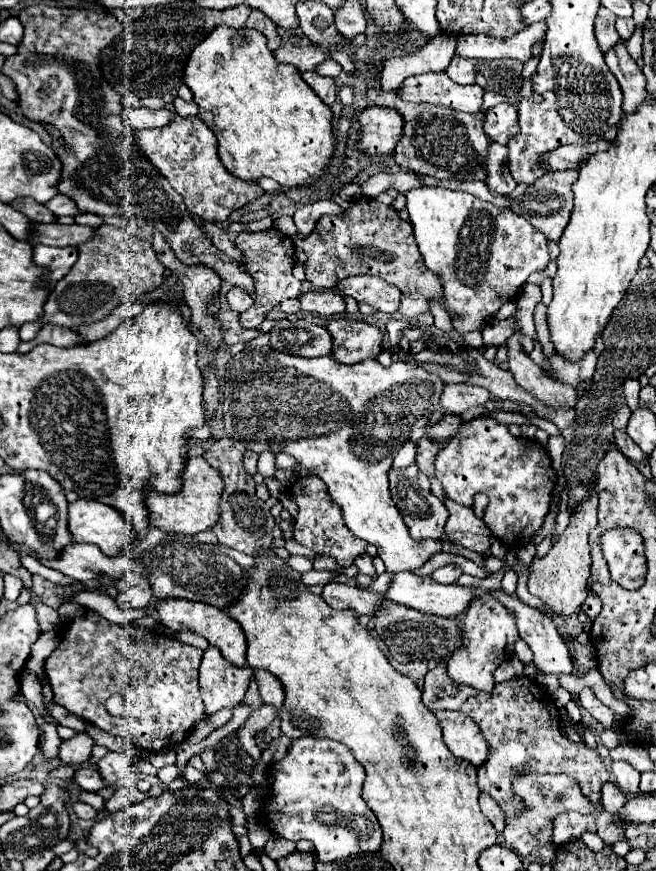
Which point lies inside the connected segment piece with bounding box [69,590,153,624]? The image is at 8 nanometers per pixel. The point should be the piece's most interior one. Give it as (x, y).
(104, 605)

